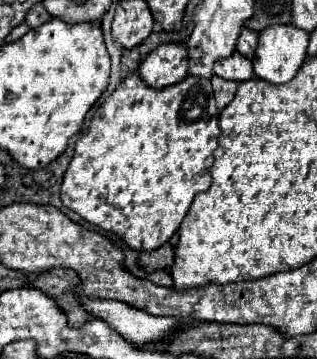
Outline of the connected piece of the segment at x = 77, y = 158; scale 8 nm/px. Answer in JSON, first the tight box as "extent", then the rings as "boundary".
{"extent":[61,72,219,250],"boundary":[[[127,72],[127,76],[119,82],[119,86],[115,88],[115,92],[101,104],[101,108],[95,112],[91,126],[87,130],[87,134],[83,136],[83,140],[77,140],[75,144],[75,154],[73,160],[69,162],[65,176],[63,176],[63,184],[61,184],[61,200],[67,208],[71,208],[73,212],[77,212],[81,218],[85,218],[87,222],[113,232],[117,236],[121,236],[131,248],[135,250],[155,250],[159,246],[163,246],[173,232],[179,228],[181,220],[185,218],[195,194],[205,192],[211,186],[211,166],[213,166],[213,152],[217,148],[217,138],[219,138],[219,110],[215,106],[215,98],[213,98],[213,90],[211,90],[211,82],[201,82],[201,78],[183,78],[181,82],[173,84],[173,86],[165,86],[165,88],[153,88],[149,86],[139,72]]]}

